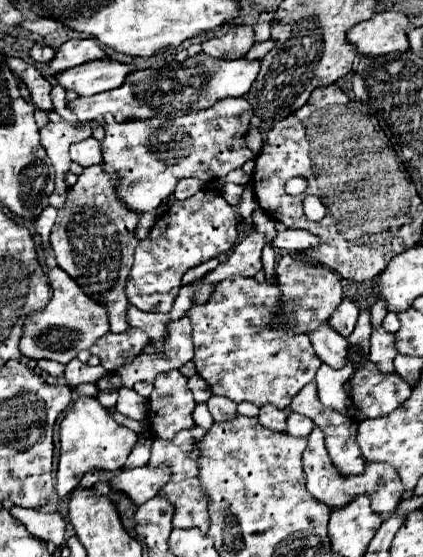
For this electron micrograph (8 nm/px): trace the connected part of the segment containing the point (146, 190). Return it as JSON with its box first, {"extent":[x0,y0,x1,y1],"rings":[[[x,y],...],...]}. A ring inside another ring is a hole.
{"extent":[103,97,255,215],"rings":[[[227,97],[197,115],[189,115],[189,119],[167,121],[167,135],[155,135],[165,129],[165,125],[153,125],[151,119],[129,119],[121,123],[107,119],[103,139],[105,171],[119,175],[117,193],[129,209],[139,215],[153,211],[163,199],[173,195],[175,185],[181,179],[223,179],[229,171],[239,169],[247,159],[253,159],[255,155],[245,147],[243,139],[253,115],[253,107],[247,99]]]}

